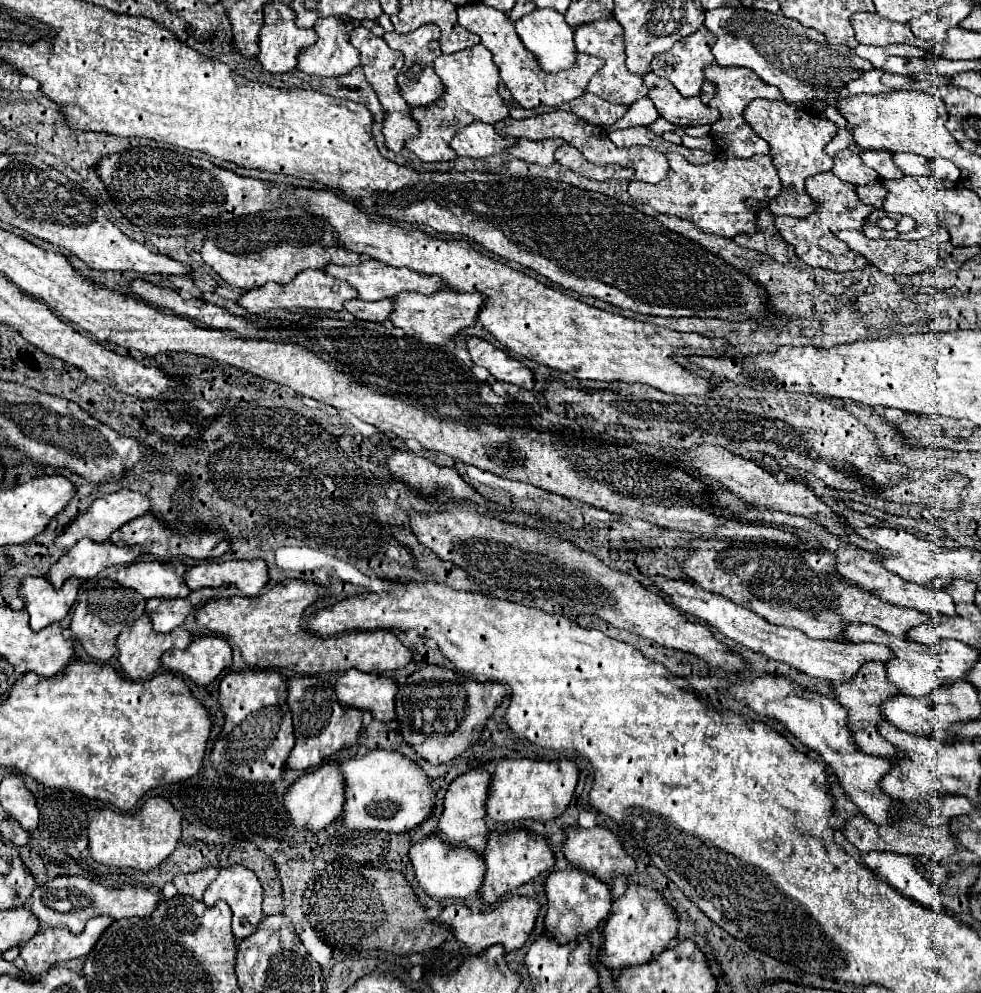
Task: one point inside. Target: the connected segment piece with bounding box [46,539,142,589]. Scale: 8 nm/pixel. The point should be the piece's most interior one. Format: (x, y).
(86, 558)

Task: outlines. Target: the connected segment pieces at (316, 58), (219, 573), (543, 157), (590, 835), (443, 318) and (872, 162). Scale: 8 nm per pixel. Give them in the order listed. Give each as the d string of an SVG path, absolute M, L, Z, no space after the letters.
M326 17L326 19L318 19L314 25L314 31L318 35L318 41L312 47L304 47L298 53L298 71L310 75L310 77L340 77L340 75L348 75L348 71L352 71L360 59L358 59L358 51L350 45L348 37L352 33L352 29L356 27L356 21L352 19L344 19L344 17Z
M262 559L252 561L224 561L224 563L202 563L184 573L190 591L202 587L234 585L244 595L254 597L268 583L268 567Z
M518 139L514 147L510 147L510 153L516 159L538 163L538 165L552 165L554 163L554 151L562 145L562 139L544 139L544 141L530 141L530 139Z
M572 825L572 827L564 829L564 835L566 835L566 839L562 841L564 857L568 859L568 863L572 863L582 873L594 875L596 879L600 879L604 883L608 883L616 875L630 875L630 873L634 873L634 869L636 869L634 859L622 849L618 837L612 831L608 831L606 827L582 829L578 825Z
M436 291L436 295L422 295L422 293L404 293L394 295L392 299L392 315L388 321L400 327L406 335L414 335L424 343L446 345L448 339L454 339L460 331L474 323L478 309L484 303L484 295L480 293L454 293L454 291Z
M862 151L860 153L860 159L872 167L882 179L902 179L904 177L904 171L894 163L892 159L892 153L890 151Z

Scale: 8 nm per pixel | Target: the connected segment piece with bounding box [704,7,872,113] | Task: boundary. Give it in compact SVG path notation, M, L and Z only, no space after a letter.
M722 7L706 11L706 29L716 35L712 55L722 67L746 67L752 69L760 79L778 87L782 97L790 103L804 103L814 113L824 107L824 89L840 89L850 79L872 69L872 63L860 59L854 51L842 45L826 43L824 35L814 29L802 27L798 21L784 15L774 15L754 7Z

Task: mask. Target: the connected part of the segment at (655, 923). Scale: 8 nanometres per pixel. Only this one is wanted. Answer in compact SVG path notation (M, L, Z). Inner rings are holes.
M628 885L626 893L620 899L612 901L610 917L604 925L602 949L600 949L600 963L610 971L620 971L630 965L644 965L660 951L664 951L676 935L678 921L676 913L666 905L660 893L650 887Z

